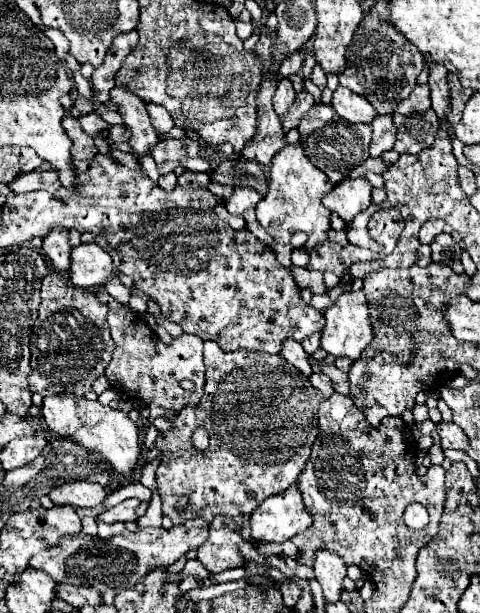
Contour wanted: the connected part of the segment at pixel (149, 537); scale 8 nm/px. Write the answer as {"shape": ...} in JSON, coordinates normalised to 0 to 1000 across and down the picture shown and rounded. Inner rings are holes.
{"shape":[[[400,843],[379,856],[363,856],[354,863],[342,860],[300,860],[283,866],[258,866],[233,879],[208,879],[179,869],[167,873],[138,873],[104,892],[71,905],[67,925],[96,931],[117,951],[150,951],[150,954],[183,954],[196,958],[204,967],[233,961],[238,967],[275,961],[292,945],[300,945],[325,925],[363,922],[388,899],[413,896],[438,869],[438,853],[421,843]],[[271,899],[275,905],[263,905]]]}

